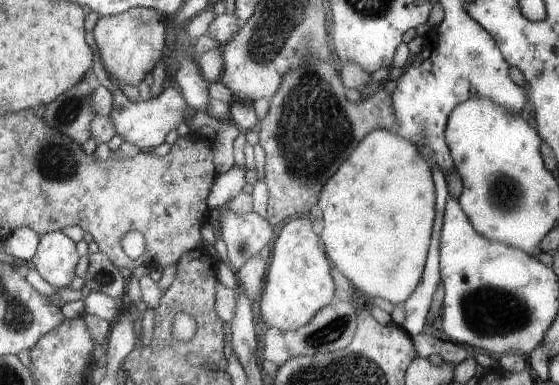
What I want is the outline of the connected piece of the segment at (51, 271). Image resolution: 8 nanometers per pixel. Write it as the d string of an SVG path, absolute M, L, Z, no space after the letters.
M54 231L42 235L38 252L32 261L44 281L53 287L69 287L76 278L80 254L70 236Z

